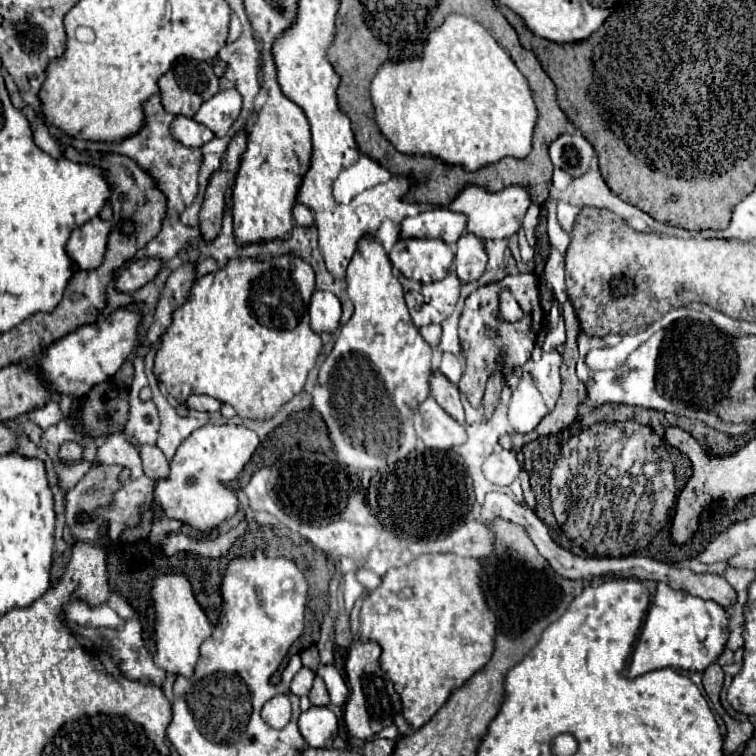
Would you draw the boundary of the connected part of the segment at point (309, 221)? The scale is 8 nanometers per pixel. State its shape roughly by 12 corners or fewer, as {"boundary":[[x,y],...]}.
{"boundary":[[295,204],[293,216],[299,226],[315,226],[311,210]]}

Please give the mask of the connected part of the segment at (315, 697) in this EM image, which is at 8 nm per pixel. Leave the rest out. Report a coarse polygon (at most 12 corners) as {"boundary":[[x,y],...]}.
{"boundary":[[315,676],[309,698],[313,706],[327,706],[329,694],[321,676]]}

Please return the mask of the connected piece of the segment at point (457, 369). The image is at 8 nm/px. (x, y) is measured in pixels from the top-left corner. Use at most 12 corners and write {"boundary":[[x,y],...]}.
{"boundary":[[443,354],[439,370],[457,384],[463,374],[461,360]]}

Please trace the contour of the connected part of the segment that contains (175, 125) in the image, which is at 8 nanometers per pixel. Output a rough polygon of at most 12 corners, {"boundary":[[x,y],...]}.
{"boundary":[[175,116],[173,140],[189,148],[215,138],[207,126],[193,118]]}

